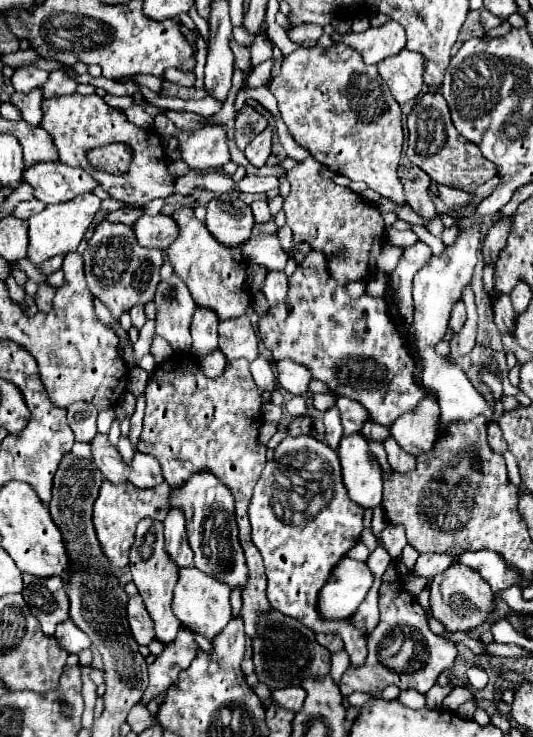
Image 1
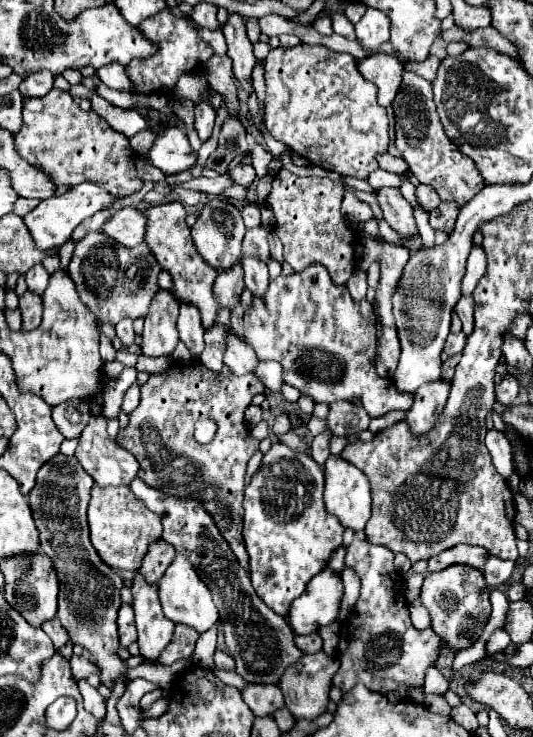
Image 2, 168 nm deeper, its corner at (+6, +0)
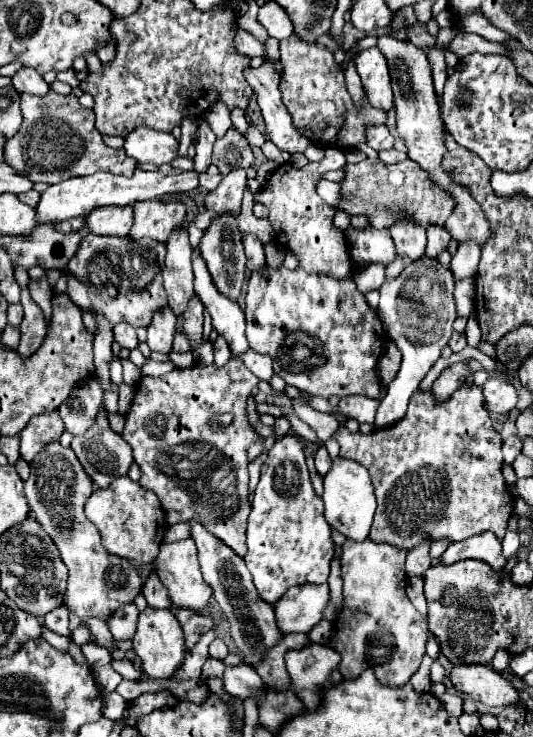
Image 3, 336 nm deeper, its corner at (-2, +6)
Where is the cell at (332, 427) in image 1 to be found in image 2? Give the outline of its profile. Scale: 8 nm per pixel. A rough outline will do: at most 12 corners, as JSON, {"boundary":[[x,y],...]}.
{"boundary":[[331,431],[317,435],[311,443],[311,457],[325,465],[329,457]]}

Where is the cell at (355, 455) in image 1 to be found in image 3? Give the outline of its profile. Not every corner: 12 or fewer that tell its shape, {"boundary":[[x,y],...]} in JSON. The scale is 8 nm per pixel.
{"boundary":[[345,457],[325,475],[325,519],[363,541],[377,509],[369,471]]}

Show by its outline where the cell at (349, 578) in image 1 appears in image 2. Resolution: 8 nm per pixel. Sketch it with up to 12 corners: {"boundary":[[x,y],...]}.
{"boundary":[[325,567],[289,605],[297,635],[337,619],[341,577]]}

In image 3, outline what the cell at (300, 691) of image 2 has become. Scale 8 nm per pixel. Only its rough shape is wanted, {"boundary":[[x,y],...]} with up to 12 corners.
{"boundary":[[313,643],[287,651],[295,691],[325,691],[341,655]]}

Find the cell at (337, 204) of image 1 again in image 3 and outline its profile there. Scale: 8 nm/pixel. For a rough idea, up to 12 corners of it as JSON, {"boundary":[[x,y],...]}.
{"boundary":[[345,153],[279,165],[255,201],[307,273],[351,277],[335,207],[317,195]]}

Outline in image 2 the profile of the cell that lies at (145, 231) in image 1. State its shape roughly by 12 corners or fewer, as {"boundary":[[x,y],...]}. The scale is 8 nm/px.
{"boundary":[[135,207],[115,211],[101,233],[125,247],[143,243],[145,215]]}

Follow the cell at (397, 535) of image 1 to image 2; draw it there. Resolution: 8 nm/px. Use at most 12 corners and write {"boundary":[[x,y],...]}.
{"boundary":[[359,531],[361,593],[341,623],[333,685],[421,685],[439,655],[413,627],[393,553]]}

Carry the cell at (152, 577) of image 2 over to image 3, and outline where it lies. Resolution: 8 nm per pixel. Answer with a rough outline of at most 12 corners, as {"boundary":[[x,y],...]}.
{"boundary":[[153,569],[143,585],[151,607],[169,609],[169,595]]}

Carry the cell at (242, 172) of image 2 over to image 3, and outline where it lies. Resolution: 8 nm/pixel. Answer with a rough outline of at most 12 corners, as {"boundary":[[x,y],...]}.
{"boundary":[[235,169],[205,197],[213,215],[239,213],[247,169]]}

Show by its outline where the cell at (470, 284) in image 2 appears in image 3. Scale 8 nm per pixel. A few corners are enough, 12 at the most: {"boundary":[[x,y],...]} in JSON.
{"boundary":[[475,277],[457,281],[457,315],[469,317],[475,307]]}

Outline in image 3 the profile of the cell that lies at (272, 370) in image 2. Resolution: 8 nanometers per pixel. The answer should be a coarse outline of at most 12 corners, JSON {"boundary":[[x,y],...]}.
{"boundary":[[253,349],[241,355],[245,367],[263,381],[273,377],[273,361]]}

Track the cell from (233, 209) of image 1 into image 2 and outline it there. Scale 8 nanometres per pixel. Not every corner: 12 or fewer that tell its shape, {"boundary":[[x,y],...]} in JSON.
{"boundary":[[223,199],[205,205],[191,229],[215,271],[239,263],[245,225]]}

